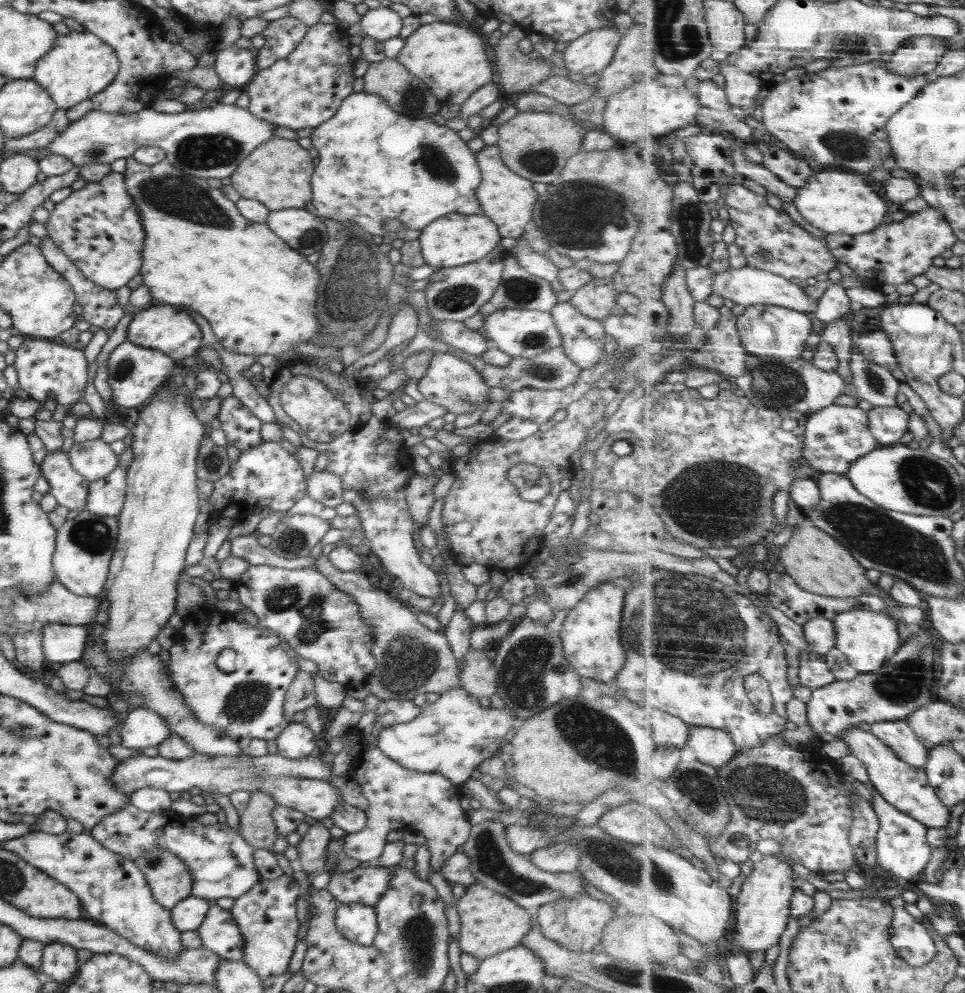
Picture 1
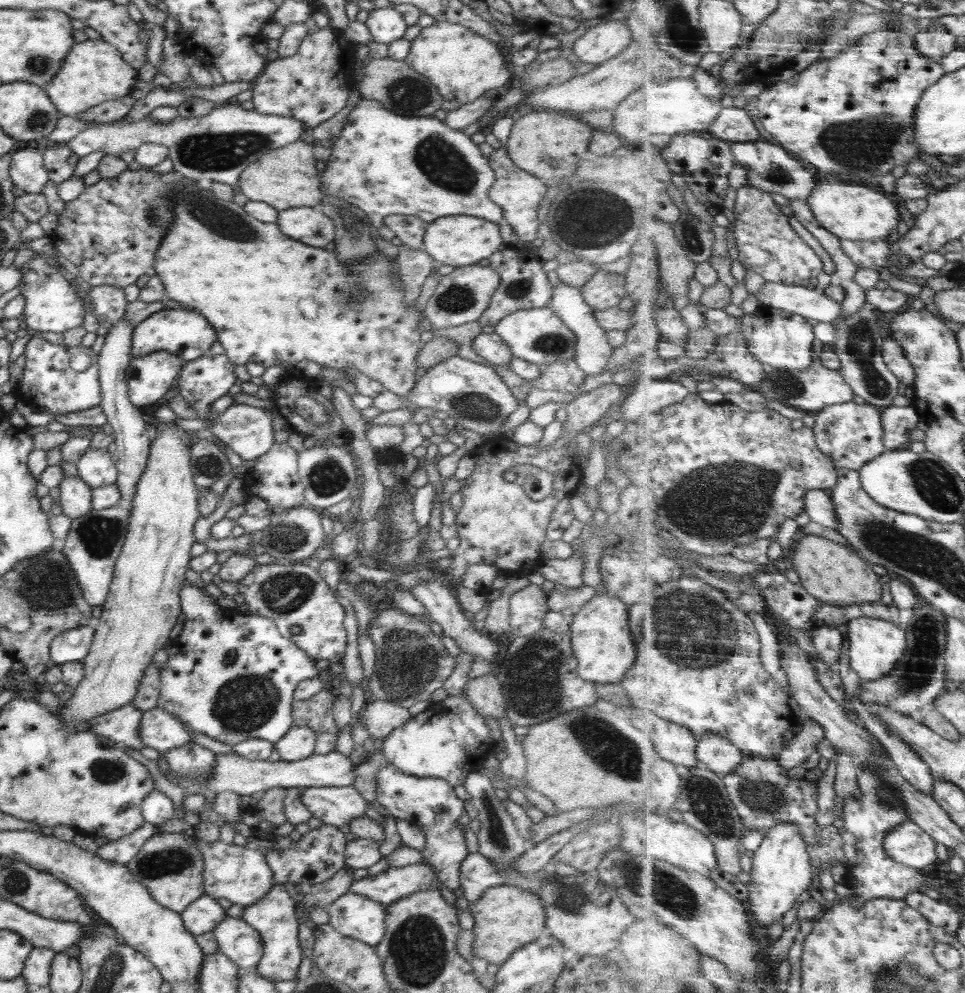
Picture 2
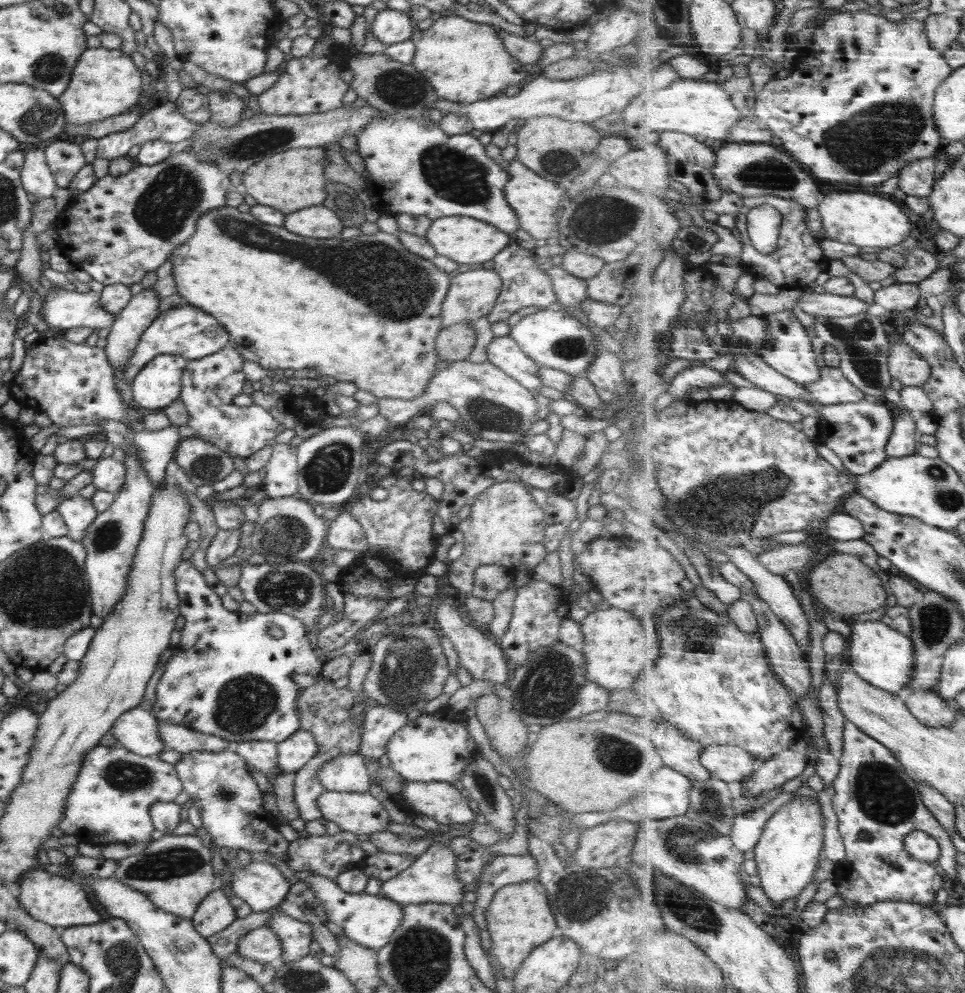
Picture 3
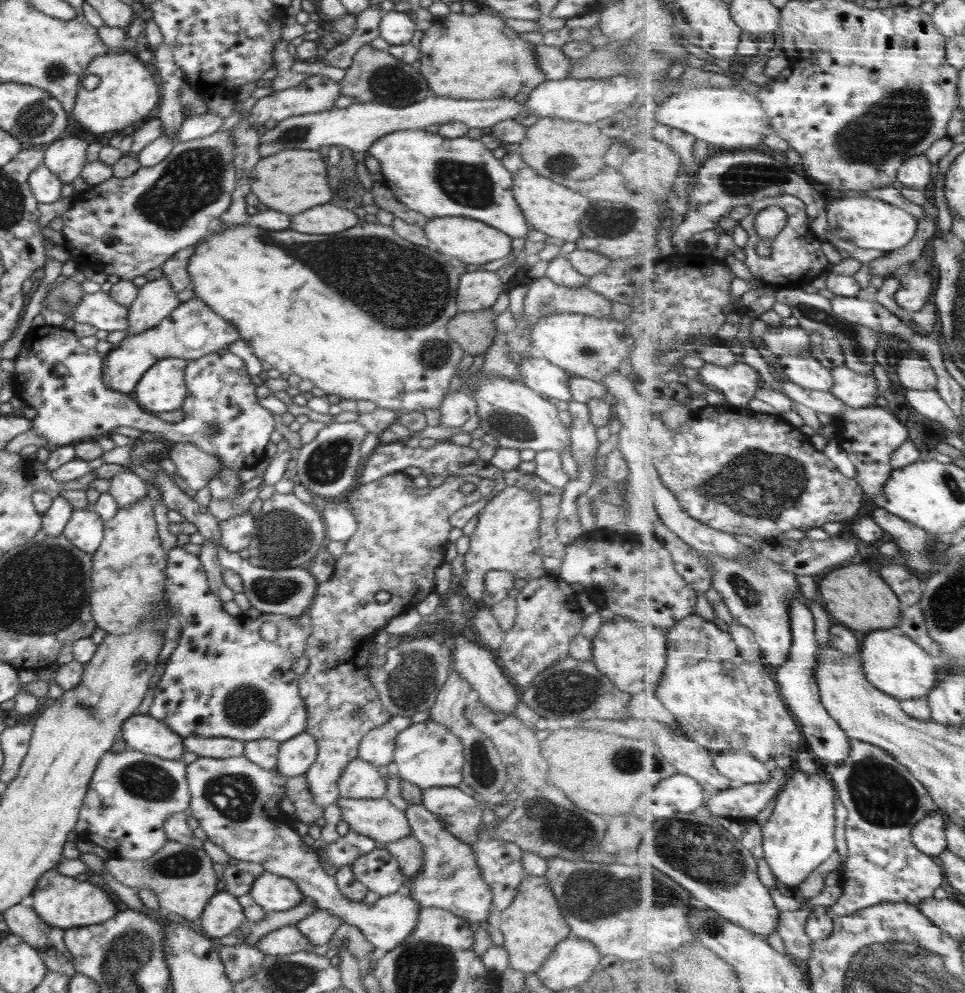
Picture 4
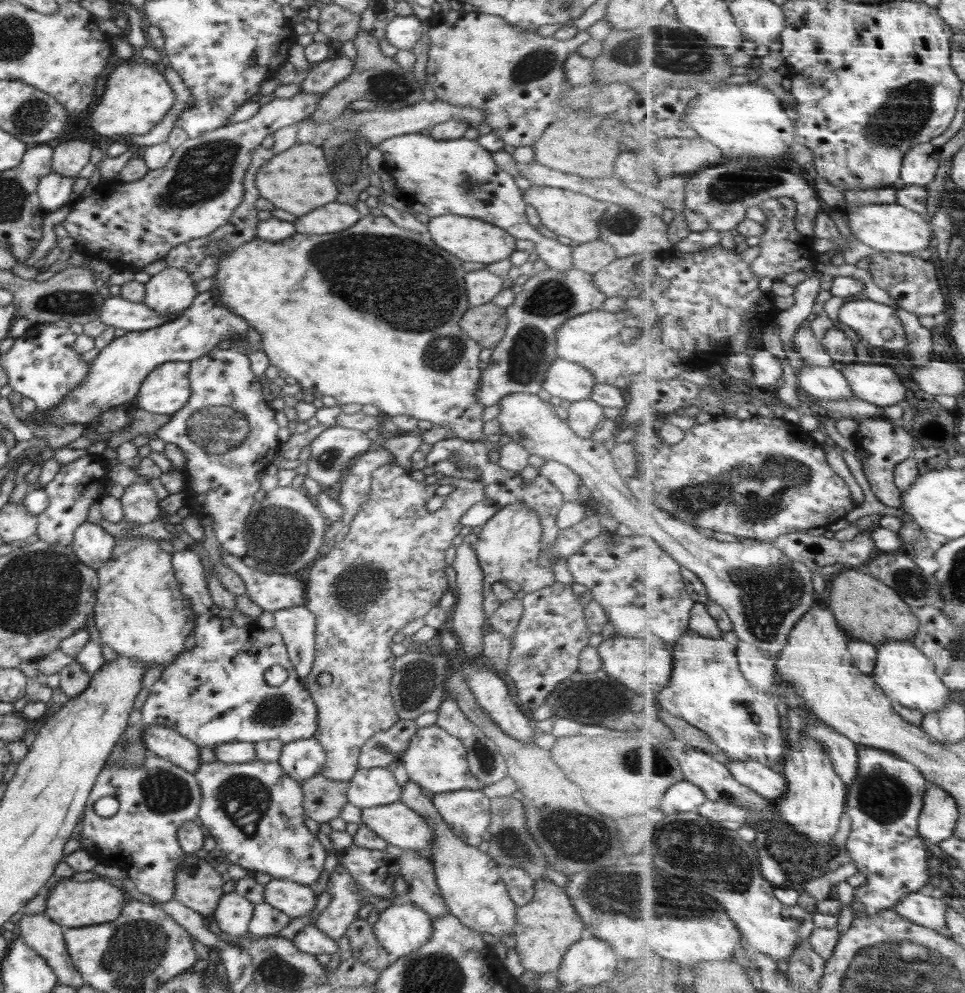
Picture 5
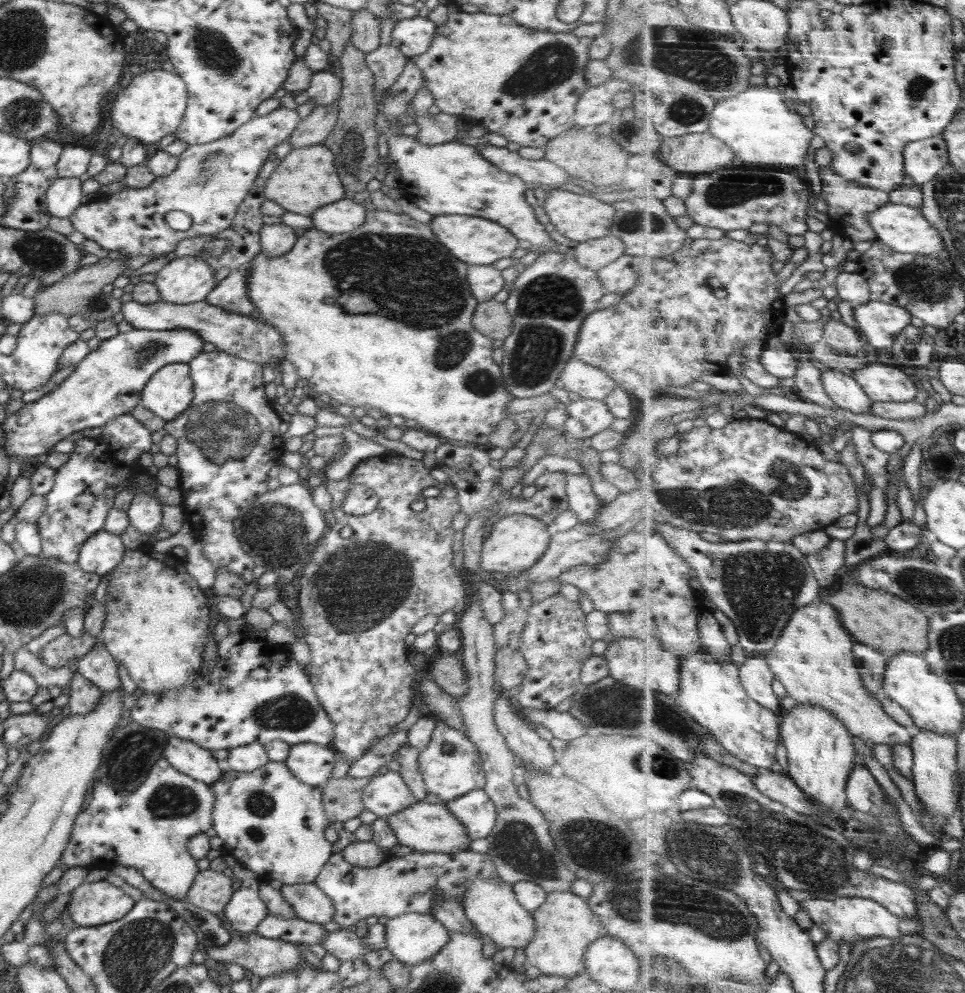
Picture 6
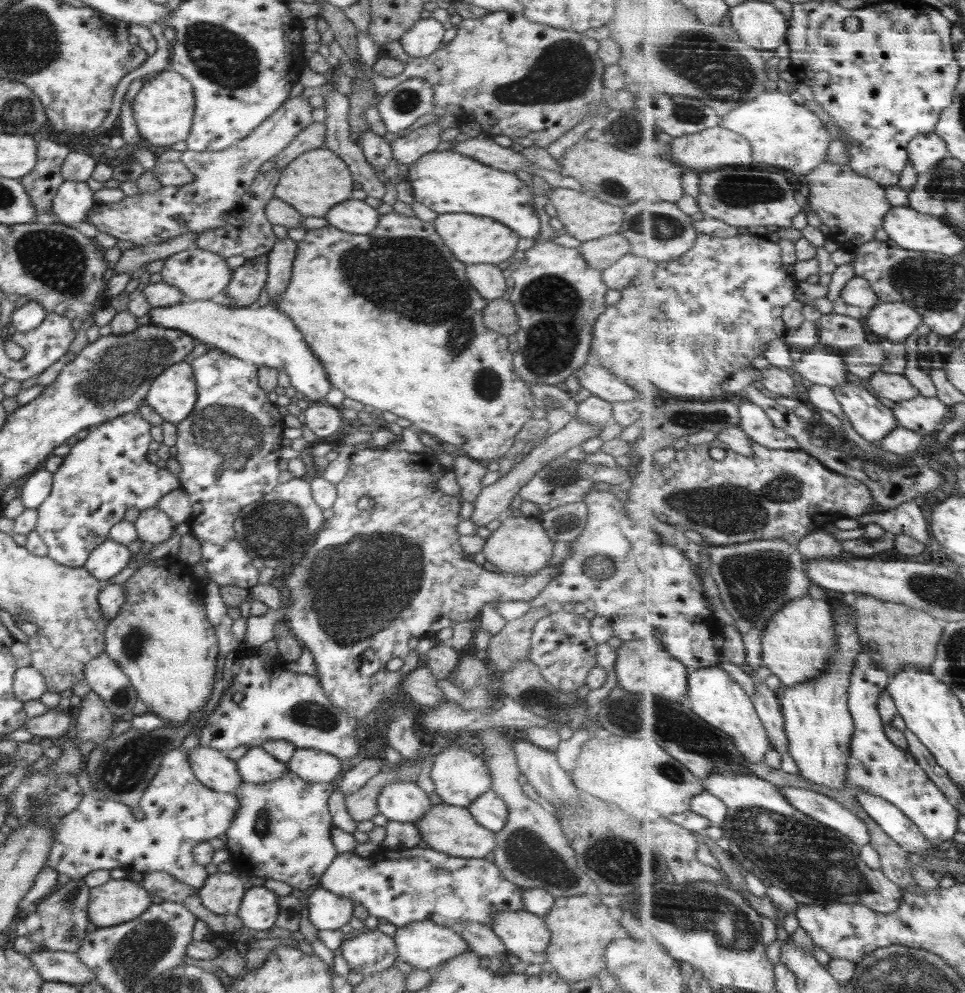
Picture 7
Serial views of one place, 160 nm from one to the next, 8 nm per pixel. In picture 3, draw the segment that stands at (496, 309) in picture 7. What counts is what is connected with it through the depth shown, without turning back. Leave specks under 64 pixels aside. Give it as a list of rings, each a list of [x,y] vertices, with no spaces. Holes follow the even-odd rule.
[[[472,322],[444,327],[435,340],[440,361],[448,362],[469,359],[474,344],[476,344],[476,335]]]

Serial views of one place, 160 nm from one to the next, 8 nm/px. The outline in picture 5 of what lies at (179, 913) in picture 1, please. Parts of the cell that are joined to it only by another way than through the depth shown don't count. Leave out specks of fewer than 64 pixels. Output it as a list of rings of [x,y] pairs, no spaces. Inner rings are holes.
[[[232,891],[220,897],[213,914],[218,928],[231,937],[236,937],[249,932],[253,910],[253,902]]]

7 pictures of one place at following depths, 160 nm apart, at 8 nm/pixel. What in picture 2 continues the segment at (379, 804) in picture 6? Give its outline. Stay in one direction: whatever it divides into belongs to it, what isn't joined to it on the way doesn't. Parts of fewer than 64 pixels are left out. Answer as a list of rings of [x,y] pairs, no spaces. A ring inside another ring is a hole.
[[[334,750],[328,754],[311,754],[308,758],[288,762],[279,759],[275,762],[253,761],[238,753],[217,754],[216,766],[207,780],[207,787],[212,792],[232,791],[242,795],[261,795],[269,788],[308,788],[308,787],[343,787],[353,786],[355,766],[344,754]]]

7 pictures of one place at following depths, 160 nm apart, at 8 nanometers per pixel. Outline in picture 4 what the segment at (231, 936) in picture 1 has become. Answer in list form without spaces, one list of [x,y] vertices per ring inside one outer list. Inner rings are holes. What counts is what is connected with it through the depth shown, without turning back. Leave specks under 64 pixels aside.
[[[283,926],[269,932],[255,944],[263,954],[284,956],[308,950],[309,940],[295,927]]]

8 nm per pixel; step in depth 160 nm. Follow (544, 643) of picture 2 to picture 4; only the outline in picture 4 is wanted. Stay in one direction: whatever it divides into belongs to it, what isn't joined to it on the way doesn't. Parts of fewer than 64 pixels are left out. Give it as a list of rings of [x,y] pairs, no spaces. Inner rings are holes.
[[[568,655],[555,665],[545,668],[545,671],[539,672],[529,687],[519,689],[522,691],[519,698],[536,713],[536,717],[556,720],[563,719],[564,716],[584,720],[622,720],[632,717],[628,711],[628,702],[632,700],[632,696],[616,688],[613,682],[594,666],[593,661],[576,660]]]

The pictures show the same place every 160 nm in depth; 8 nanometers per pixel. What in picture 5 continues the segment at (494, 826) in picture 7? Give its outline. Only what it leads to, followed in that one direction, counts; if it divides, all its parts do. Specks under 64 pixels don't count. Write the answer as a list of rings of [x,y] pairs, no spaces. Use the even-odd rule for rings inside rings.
[[[482,791],[436,793],[432,798],[442,820],[468,846],[479,847],[491,821],[490,801]]]

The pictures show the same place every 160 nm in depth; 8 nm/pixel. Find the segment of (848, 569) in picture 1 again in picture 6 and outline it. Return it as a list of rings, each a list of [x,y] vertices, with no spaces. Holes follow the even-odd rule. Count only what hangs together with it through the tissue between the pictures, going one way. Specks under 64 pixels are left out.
[[[843,581],[841,590],[834,596],[825,597],[824,602],[839,610],[843,624],[857,642],[872,645],[888,658],[904,651],[924,654],[931,648],[932,618],[896,594]]]

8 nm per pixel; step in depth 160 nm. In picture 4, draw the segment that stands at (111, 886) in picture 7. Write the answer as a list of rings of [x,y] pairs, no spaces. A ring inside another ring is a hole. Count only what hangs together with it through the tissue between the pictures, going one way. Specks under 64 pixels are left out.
[[[56,868],[39,876],[31,895],[34,899],[31,907],[36,914],[46,924],[63,929],[103,923],[111,919],[122,907],[118,899],[106,889],[90,881],[78,881],[76,878],[64,876]]]

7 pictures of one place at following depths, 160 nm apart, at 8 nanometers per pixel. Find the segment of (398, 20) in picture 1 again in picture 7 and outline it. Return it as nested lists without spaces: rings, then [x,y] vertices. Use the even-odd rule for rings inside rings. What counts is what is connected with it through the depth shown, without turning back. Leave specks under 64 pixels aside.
[[[429,17],[417,20],[400,38],[399,44],[406,54],[422,58],[439,49],[447,25]]]

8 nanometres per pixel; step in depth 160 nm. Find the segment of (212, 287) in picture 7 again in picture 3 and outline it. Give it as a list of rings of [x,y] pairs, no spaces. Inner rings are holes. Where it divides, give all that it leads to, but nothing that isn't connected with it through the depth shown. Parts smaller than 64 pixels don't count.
[[[144,288],[127,302],[127,305],[115,316],[112,323],[110,333],[106,337],[107,344],[103,348],[108,357],[108,363],[113,368],[113,377],[116,390],[121,394],[123,402],[132,403],[133,394],[131,391],[131,383],[125,379],[126,367],[128,360],[134,353],[135,346],[138,344],[142,333],[152,324],[152,321],[160,314],[158,306],[160,306],[160,299],[162,296],[152,288]]]

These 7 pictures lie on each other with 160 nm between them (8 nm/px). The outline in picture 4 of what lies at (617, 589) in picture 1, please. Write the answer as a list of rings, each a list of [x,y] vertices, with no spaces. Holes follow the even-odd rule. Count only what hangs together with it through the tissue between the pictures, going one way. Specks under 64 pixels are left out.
[[[615,616],[603,622],[596,636],[592,638],[592,658],[594,666],[607,676],[621,692],[640,694],[640,692],[657,693],[661,680],[666,674],[669,650],[668,631],[655,626],[638,626],[632,620]]]

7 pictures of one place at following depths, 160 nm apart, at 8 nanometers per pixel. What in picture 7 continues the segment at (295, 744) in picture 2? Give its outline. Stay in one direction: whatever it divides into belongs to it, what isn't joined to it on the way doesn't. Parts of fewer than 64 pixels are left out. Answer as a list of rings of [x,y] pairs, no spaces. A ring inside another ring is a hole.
[[[297,748],[287,768],[302,780],[312,783],[334,783],[340,779],[342,762],[337,756],[316,749]]]

